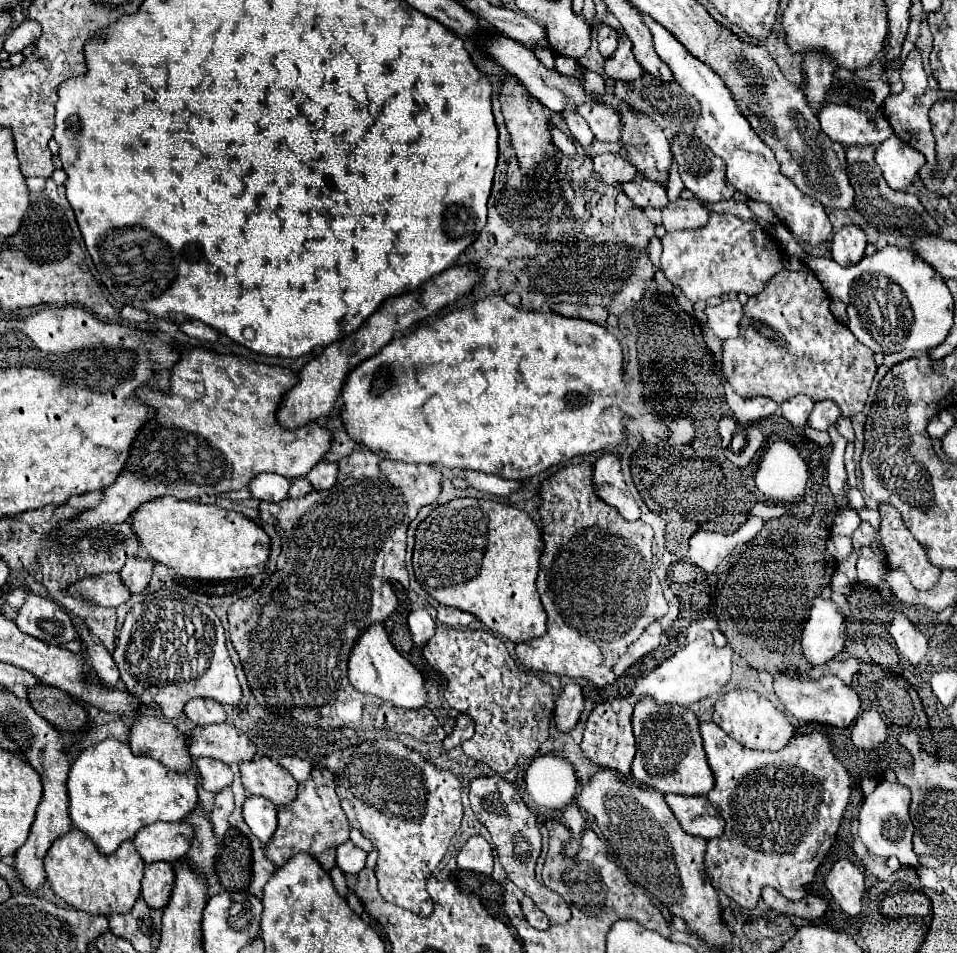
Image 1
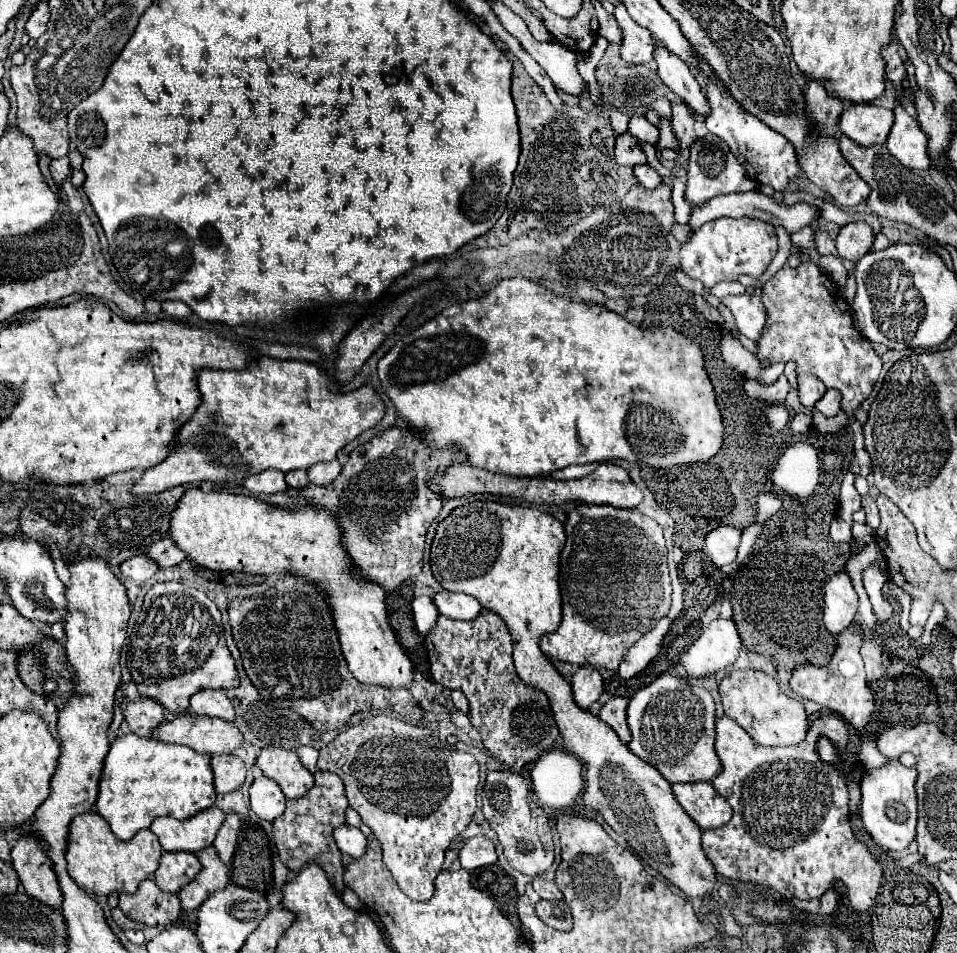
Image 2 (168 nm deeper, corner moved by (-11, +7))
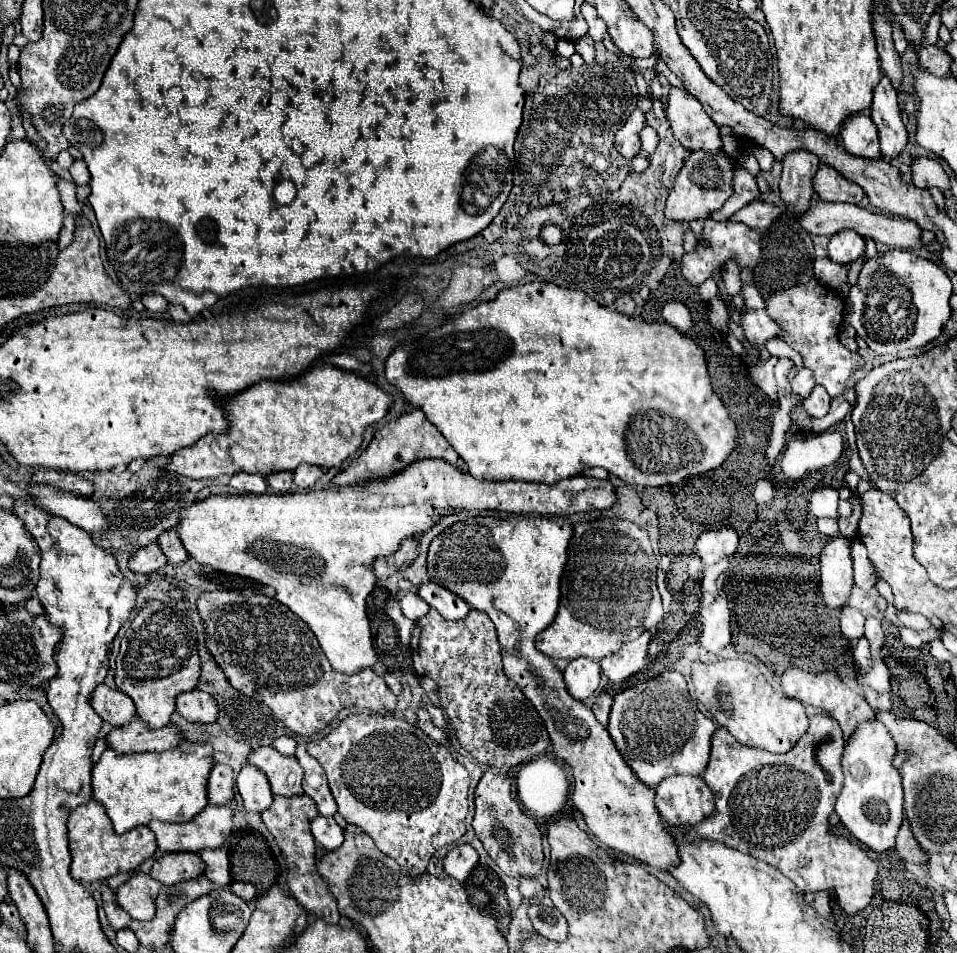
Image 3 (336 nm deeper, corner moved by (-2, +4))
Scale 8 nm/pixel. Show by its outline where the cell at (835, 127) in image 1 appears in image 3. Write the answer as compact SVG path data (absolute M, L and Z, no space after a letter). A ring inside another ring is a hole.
M855 113L851 115L841 131L839 131L839 141L843 143L843 147L857 155L857 157L869 157L869 159L879 159L881 151L879 151L879 139L877 139L877 127L871 121L869 115L865 113Z

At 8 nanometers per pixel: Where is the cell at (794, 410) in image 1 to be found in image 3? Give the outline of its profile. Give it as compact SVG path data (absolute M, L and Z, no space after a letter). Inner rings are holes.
M801 369L801 371L795 375L795 379L791 381L791 387L795 389L795 393L797 393L801 399L807 399L809 393L811 393L811 389L815 387L815 377L813 377L813 373L811 373L809 369Z

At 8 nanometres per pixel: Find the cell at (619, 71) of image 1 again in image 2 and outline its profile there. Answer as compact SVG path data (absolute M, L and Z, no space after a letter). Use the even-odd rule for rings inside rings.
M616 2L614 6L614 18L618 20L618 26L622 30L622 60L632 62L632 64L648 64L652 62L652 54L656 50L656 40L652 38L652 34L638 26L626 6L622 6L622 2Z

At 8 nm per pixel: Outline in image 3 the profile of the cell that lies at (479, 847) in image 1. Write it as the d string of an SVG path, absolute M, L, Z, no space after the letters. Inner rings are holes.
M459 843L447 853L447 857L443 859L443 865L447 875L455 877L457 881L465 881L471 869L477 865L477 861L479 861L477 851L469 843Z

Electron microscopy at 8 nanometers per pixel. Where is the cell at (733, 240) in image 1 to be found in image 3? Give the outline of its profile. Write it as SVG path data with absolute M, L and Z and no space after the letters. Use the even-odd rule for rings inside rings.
M709 217L703 223L701 241L697 243L697 249L683 255L681 273L691 285L701 285L703 281L713 279L713 273L721 271L729 261L735 261L739 265L739 269L753 271L761 263L761 233L747 227L745 223L713 221Z

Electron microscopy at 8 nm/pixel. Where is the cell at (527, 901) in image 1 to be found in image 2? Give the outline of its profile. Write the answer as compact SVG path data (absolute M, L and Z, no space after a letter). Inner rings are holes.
M540 900L536 904L536 914L538 918L548 924L550 928L554 930L560 930L560 932L566 932L570 930L572 926L572 914L570 914L570 908L566 902L562 900L556 900L556 902L548 902L548 900Z

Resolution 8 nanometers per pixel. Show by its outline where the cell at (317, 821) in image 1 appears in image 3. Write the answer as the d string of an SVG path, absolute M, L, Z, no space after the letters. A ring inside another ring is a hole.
M274 795L273 803L265 813L261 813L265 827L275 837L287 865L287 885L291 895L313 915L323 917L329 923L339 923L337 901L329 891L329 885L317 871L315 859L315 839L311 835L311 821L319 815L315 801L309 795L295 795L295 797L281 797Z

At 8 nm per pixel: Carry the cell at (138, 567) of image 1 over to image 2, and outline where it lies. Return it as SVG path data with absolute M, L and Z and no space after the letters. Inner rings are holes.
M162 538L162 540L154 542L148 548L146 556L152 558L152 560L156 560L156 564L160 566L160 570L172 568L172 566L180 564L186 558L186 554L182 550L178 550L178 546L172 542L172 538Z

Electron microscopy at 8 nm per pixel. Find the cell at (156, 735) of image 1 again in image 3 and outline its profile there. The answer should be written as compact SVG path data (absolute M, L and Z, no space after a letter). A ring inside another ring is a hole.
M99 685L93 691L91 705L97 711L97 715L113 727L129 725L133 719L137 719L135 703L119 689L109 689L107 685Z

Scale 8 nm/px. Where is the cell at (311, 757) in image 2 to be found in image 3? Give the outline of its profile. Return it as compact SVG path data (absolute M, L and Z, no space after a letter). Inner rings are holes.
M279 737L273 741L273 747L281 753L281 755L287 755L287 757L295 757L295 751L297 751L297 741L293 737Z

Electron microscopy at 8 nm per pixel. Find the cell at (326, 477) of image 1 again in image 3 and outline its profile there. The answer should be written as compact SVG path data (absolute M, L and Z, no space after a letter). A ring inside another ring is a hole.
M299 465L295 471L293 471L293 483L299 487L299 489L305 489L305 487L311 487L315 485L321 477L323 477L323 469L317 467L317 465Z

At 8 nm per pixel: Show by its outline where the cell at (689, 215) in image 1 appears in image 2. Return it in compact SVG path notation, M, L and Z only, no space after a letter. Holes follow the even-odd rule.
M754 190L754 192L746 192L746 194L728 194L722 198L712 198L710 202L704 202L702 206L694 206L692 208L692 218L690 218L690 226L696 230L702 224L722 218L722 216L730 216L730 218L742 218L742 216L750 216L750 218L762 218L764 222L770 222L772 226L782 226L788 234L794 234L806 226L810 226L810 222L820 214L818 206L808 204L808 202L800 202L794 206L786 206L786 204L778 204L774 198L764 196L762 192Z

